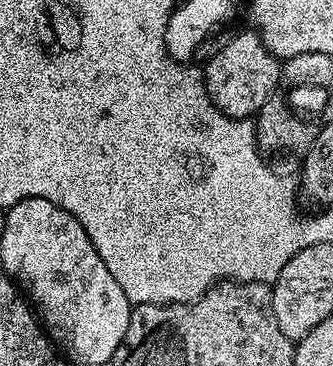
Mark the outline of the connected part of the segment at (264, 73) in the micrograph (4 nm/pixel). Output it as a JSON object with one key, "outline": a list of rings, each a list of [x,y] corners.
{"outline":[[[247,28],[243,34],[234,34],[204,64],[204,77],[206,79],[206,94],[214,102],[220,112],[230,118],[253,119],[260,108],[270,98],[275,97],[274,90],[283,81],[282,67],[279,59],[262,43],[262,38],[253,29]]]}

